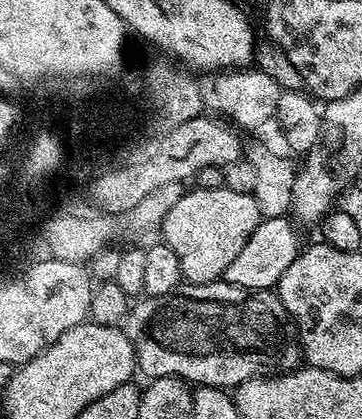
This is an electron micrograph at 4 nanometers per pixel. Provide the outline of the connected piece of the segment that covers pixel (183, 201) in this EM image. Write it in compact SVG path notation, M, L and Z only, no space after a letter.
M228 185L219 188L184 190L182 197L169 209L161 224L162 242L177 255L180 271L187 283L214 283L229 269L233 257L245 249L245 241L261 221L257 201L246 190L234 191Z

